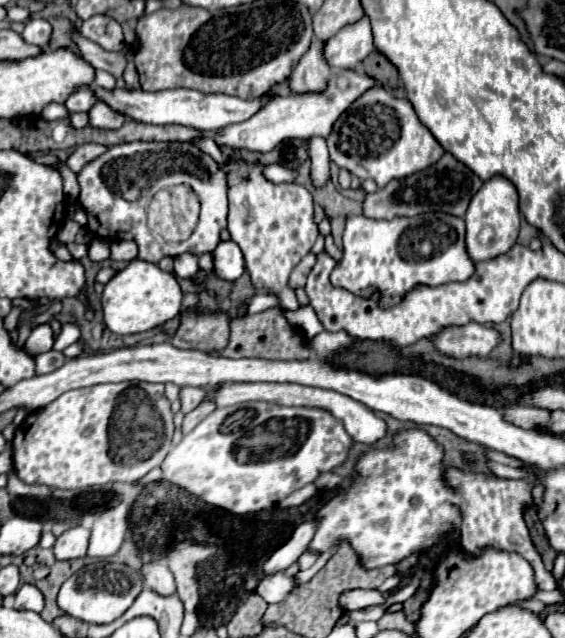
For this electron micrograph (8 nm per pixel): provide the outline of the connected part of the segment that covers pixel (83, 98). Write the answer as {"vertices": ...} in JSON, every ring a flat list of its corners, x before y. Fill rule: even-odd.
{"vertices":[[84,87,80,91,74,91,68,99,66,99,66,109,70,113,82,113,82,111,88,111,92,105,96,103,96,97,92,91,86,91]]}

